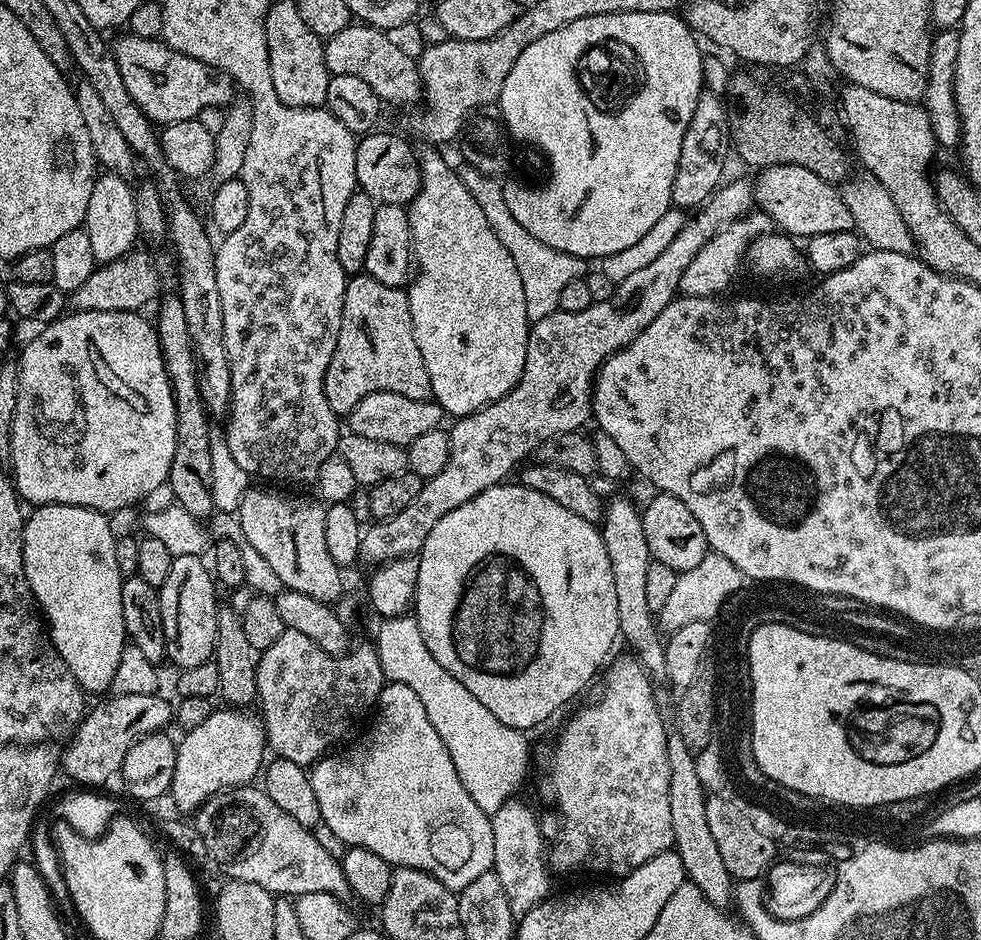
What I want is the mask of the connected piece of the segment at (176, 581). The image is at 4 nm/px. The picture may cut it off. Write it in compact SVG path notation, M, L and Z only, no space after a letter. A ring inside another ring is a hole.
M200 556L178 557L173 559L170 574L166 582L158 590L162 606L162 630L164 631L164 651L167 659L176 663L177 669L190 666L202 666L202 662L212 659L212 651L216 649L216 631L218 630L218 614L220 608L216 604L218 585L210 571L209 565L204 564Z

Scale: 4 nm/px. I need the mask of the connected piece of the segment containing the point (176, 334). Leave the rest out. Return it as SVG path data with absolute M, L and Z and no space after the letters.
M164 294L159 297L159 304L160 313L154 316L154 327L157 334L160 335L160 348L164 352L164 365L168 370L168 381L172 386L176 403L176 449L174 458L170 462L166 484L169 489L172 487L177 505L186 509L192 516L205 518L210 514L212 516L214 512L212 507L212 447L209 436L210 416L202 402L202 394L198 386L196 355L190 342L190 330L186 330L186 310L182 310L182 298L179 294L172 294L172 296Z

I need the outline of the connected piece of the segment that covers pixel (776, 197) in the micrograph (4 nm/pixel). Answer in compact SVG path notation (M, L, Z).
M774 164L769 168L759 169L757 180L754 180L754 204L761 208L774 223L781 233L793 238L811 238L818 234L834 234L835 232L847 232L853 227L850 206L846 206L841 189L831 180L818 178L814 170L806 170L806 166L797 164Z

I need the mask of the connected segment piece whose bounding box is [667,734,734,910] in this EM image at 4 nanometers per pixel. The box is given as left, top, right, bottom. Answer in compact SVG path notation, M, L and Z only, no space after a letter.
M679 734L669 735L667 740L667 758L670 763L670 816L674 827L674 850L682 858L687 879L702 890L715 908L724 910L733 903L734 881L719 853L718 846L711 837L710 826L707 825L705 802L706 791L695 770L695 755L689 743Z

